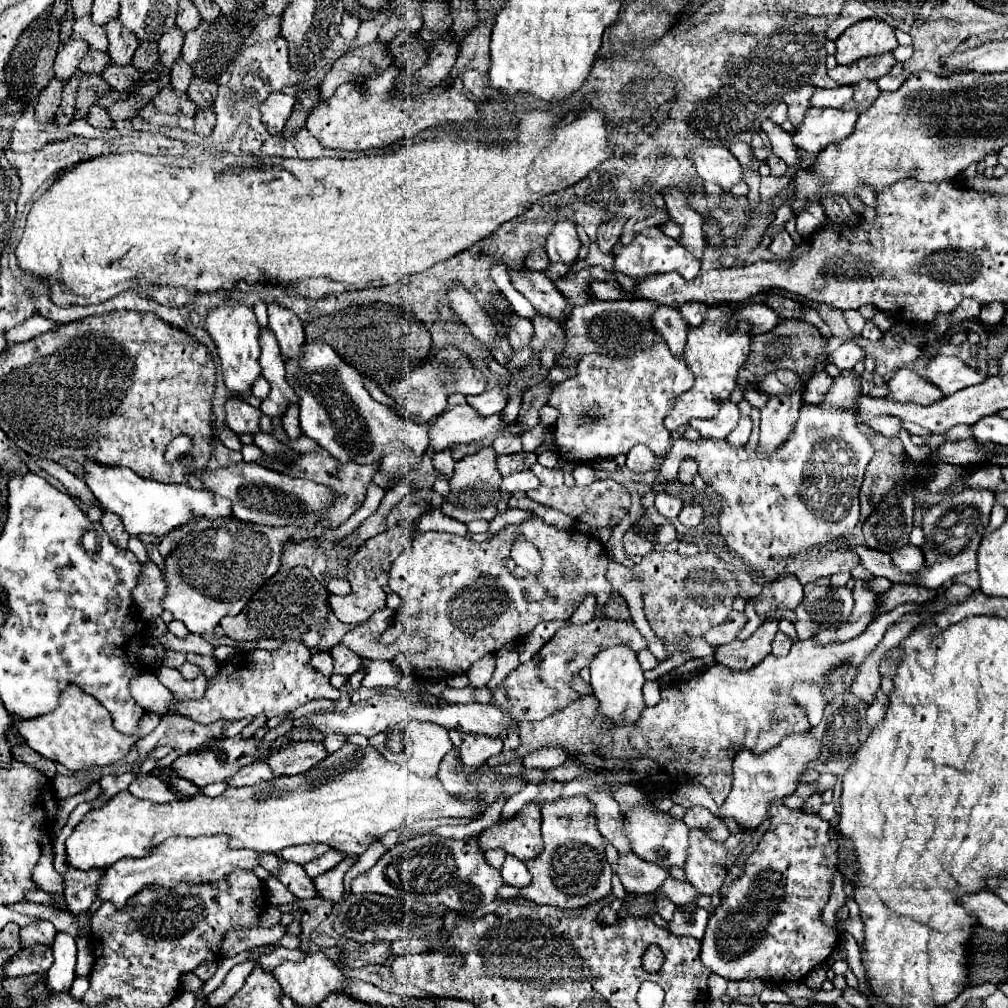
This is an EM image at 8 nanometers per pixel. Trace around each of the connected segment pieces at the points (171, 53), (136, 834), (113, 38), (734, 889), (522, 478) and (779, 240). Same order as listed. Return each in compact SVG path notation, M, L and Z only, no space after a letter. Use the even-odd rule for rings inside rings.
M176 27L168 33L162 35L160 43L158 43L158 53L160 53L160 61L172 69L174 61L178 59L180 51L182 51L182 43L184 43L184 33L182 31L176 31Z
M346 743L340 751L332 753L330 759L324 759L320 765L310 771L294 777L278 777L272 781L256 783L250 787L230 787L218 797L206 797L202 793L182 799L178 803L156 805L152 801L140 801L128 791L120 791L112 797L108 805L100 809L90 809L84 819L74 827L72 835L66 839L66 863L74 869L104 869L116 863L120 855L146 855L152 847L158 847L170 837L200 837L200 835L218 835L226 833L232 839L232 847L256 849L262 853L280 853L288 845L300 843L326 843L338 849L342 855L362 855L374 839L380 839L392 829L398 829L404 823L416 823L424 819L442 819L442 817L474 817L480 801L462 801L450 795L438 777L420 779L408 769L388 763L376 749L356 747Z
M112 19L112 23L108 23L106 27L106 37L108 37L108 55L110 61L126 67L132 61L132 55L138 47L138 41L134 35L128 35L128 31L124 31L124 27L120 27L118 19Z
M770 803L768 813L770 813L770 827L764 833L764 837L760 839L760 843L756 845L756 849L752 851L752 855L746 859L744 875L730 885L726 899L722 899L720 907L714 911L714 915L708 921L706 935L702 939L702 953L700 953L700 957L702 957L702 963L706 967L710 967L714 973L722 975L724 979L730 979L730 981L752 981L752 979L760 979L760 981L778 985L778 983L786 983L786 981L800 981L800 979L804 979L806 973L810 969L814 969L816 965L820 965L822 961L826 961L830 957L830 953L834 951L834 947L836 947L836 939L838 937L836 937L836 933L828 925L822 923L822 909L824 909L824 905L828 903L828 897L830 897L832 877L836 873L838 857L836 857L836 841L834 841L834 837L830 841L830 825L820 815L804 813L802 809L788 809L788 807L780 805L780 803Z
M518 471L518 473L512 473L508 477L504 477L504 483L502 483L502 489L510 491L510 493L516 493L516 491L530 491L530 489L536 489L540 485L540 481L536 479L536 475L532 475L532 471Z
M782 229L774 235L774 241L770 243L770 251L776 255L776 259L788 259L790 251L794 249L794 241L792 237Z

